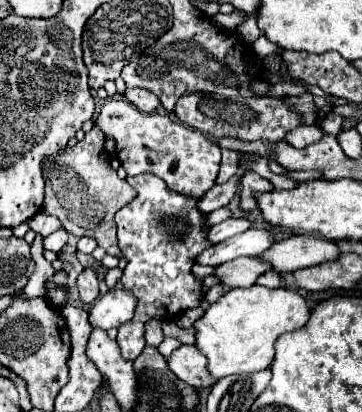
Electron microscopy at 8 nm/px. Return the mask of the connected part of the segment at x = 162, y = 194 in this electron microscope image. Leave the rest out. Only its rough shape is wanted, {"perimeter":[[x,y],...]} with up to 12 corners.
{"perimeter":[[153,174],[113,220],[129,260],[117,288],[137,300],[125,358],[145,322],[205,298],[191,266],[209,248],[197,198]]}

